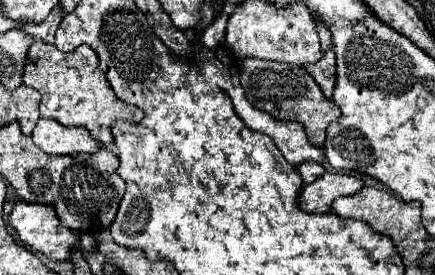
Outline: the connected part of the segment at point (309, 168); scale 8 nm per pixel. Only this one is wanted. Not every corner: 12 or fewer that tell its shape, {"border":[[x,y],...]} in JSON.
{"border":[[305,161],[295,169],[303,183],[313,183],[325,173],[321,163]]}

